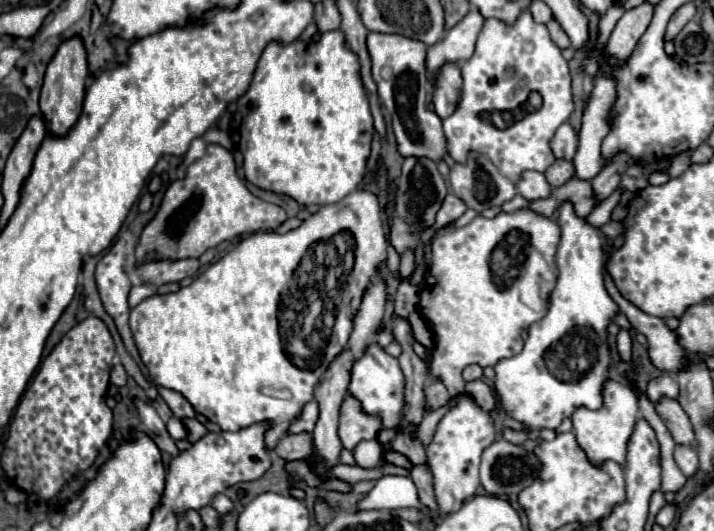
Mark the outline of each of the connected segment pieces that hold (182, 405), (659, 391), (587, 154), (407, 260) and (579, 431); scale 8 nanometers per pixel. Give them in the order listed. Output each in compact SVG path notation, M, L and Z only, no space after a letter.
M157 386L157 390L159 390L159 394L161 394L161 398L167 402L167 406L171 408L171 412L177 416L177 418L195 418L195 408L191 408L191 404L179 394L179 392L175 392L175 390L167 390L167 388L163 388L163 386Z
M659 376L655 380L651 380L647 384L647 396L651 402L657 402L659 398L667 396L667 398L677 398L679 390L677 390L677 382L671 376Z
M611 76L595 78L593 90L587 100L587 108L583 112L583 126L579 134L579 148L575 154L575 170L577 178L591 180L603 168L601 156L601 140L609 132L607 116L615 102L615 80Z
M407 250L407 252L401 254L401 268L399 268L401 270L401 278L411 276L413 268L415 268L415 256L413 256L413 250Z
M605 380L603 384L603 408L597 412L591 412L587 408L579 408L573 412L573 432L577 436L579 446L585 450L587 458L593 464L601 464L605 460L615 460L619 464L625 462L625 452L627 452L627 440L635 428L639 416L637 408L637 396L633 390L621 382L615 380Z

